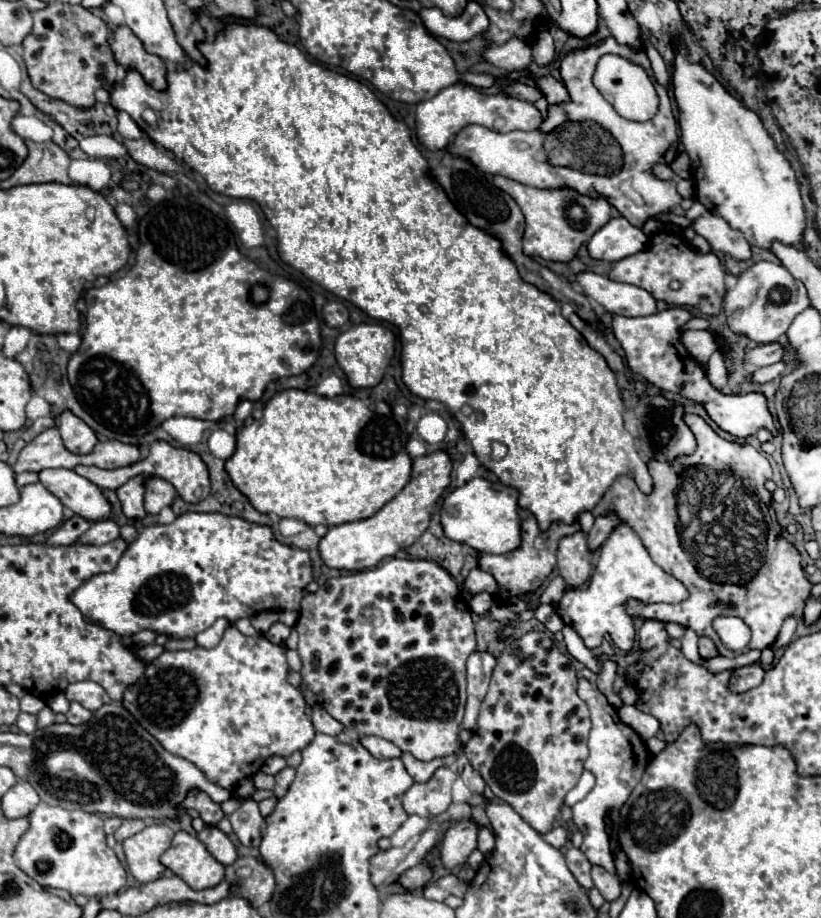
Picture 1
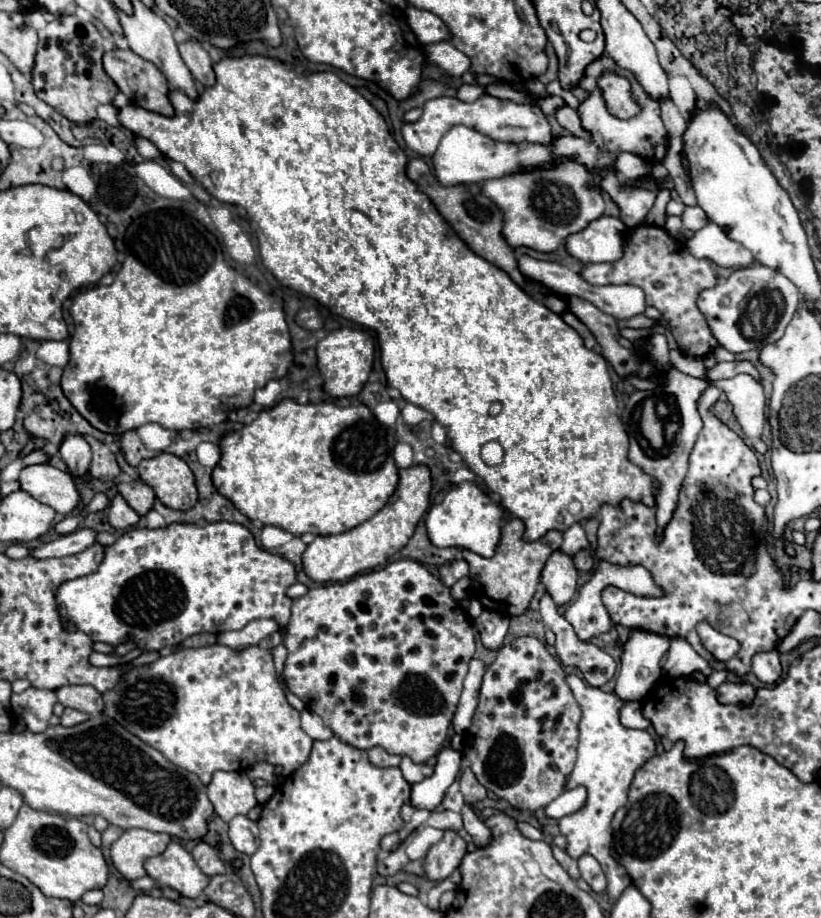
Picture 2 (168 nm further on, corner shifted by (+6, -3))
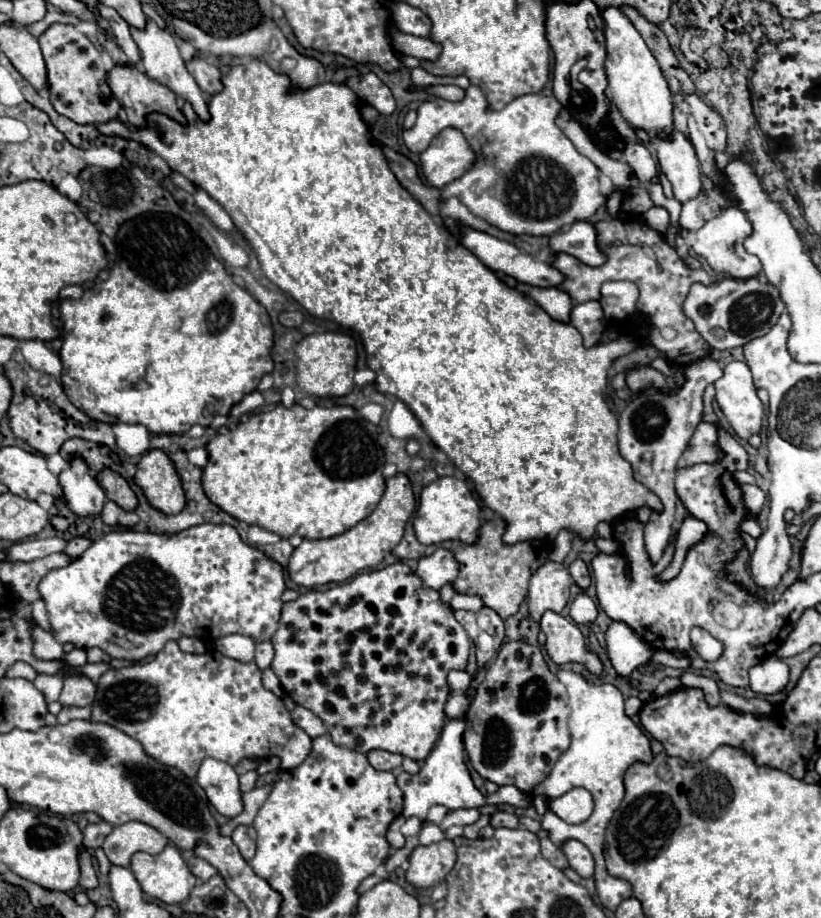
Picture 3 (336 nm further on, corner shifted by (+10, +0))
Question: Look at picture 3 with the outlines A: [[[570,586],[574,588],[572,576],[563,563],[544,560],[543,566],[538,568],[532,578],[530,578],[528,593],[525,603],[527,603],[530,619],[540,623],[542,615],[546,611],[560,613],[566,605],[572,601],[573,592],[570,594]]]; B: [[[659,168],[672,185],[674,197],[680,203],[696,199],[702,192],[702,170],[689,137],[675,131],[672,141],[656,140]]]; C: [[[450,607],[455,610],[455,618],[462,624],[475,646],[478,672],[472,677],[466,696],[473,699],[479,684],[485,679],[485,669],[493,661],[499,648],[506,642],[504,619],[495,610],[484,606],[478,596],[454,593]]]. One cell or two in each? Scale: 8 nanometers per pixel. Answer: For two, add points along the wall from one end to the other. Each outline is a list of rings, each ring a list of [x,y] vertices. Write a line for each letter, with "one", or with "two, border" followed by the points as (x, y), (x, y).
A: one
B: one
C: two, border (483, 607), (476, 611), (465, 609), (457, 609), (455, 611)

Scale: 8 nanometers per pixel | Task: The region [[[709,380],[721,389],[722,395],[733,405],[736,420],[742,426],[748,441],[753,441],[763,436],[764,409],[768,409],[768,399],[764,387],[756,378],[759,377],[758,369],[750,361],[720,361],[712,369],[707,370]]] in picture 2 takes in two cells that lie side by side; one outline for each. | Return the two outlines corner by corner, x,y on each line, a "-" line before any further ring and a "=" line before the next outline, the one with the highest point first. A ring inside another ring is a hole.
720,361
712,369
707,370
709,380
713,382
723,379
731,379
735,375
747,373
751,377
758,378
758,369
750,361
=
747,373
735,375
731,379
715,381
722,395
733,405
736,420
742,426
748,441
763,436
764,409
768,409
768,399
764,387
755,377

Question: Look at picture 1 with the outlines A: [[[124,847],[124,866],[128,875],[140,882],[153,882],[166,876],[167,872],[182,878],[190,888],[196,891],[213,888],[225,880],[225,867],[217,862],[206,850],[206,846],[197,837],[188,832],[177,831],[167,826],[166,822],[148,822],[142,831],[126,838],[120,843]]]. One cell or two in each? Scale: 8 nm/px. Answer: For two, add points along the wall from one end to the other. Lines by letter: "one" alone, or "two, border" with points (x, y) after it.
A: two, border (176, 830), (169, 846), (159, 856), (159, 861), (167, 871)

